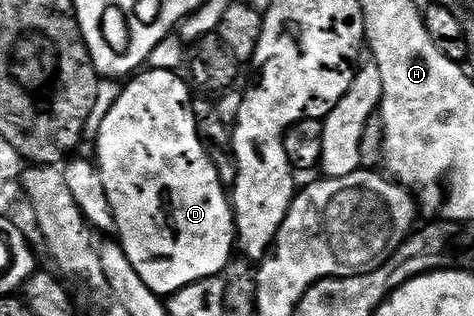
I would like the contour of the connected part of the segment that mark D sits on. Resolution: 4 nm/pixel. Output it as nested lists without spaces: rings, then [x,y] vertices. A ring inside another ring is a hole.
[[[151,68],[132,75],[124,84],[127,85],[124,86],[123,93],[112,102],[111,109],[104,114],[103,121],[99,124],[99,133],[95,136],[95,153],[93,156],[99,165],[101,178],[105,178],[105,194],[109,194],[109,206],[113,206],[117,240],[123,245],[123,252],[127,255],[127,261],[133,270],[137,270],[137,274],[141,274],[141,282],[145,282],[145,286],[149,286],[149,290],[153,290],[159,296],[166,298],[193,282],[204,280],[210,276],[218,276],[225,271],[227,263],[233,259],[233,253],[237,248],[235,214],[232,211],[232,201],[229,199],[228,189],[219,181],[214,162],[210,160],[207,153],[208,147],[203,144],[198,135],[198,126],[192,108],[193,92],[188,81],[178,71],[170,72],[169,70]]]

